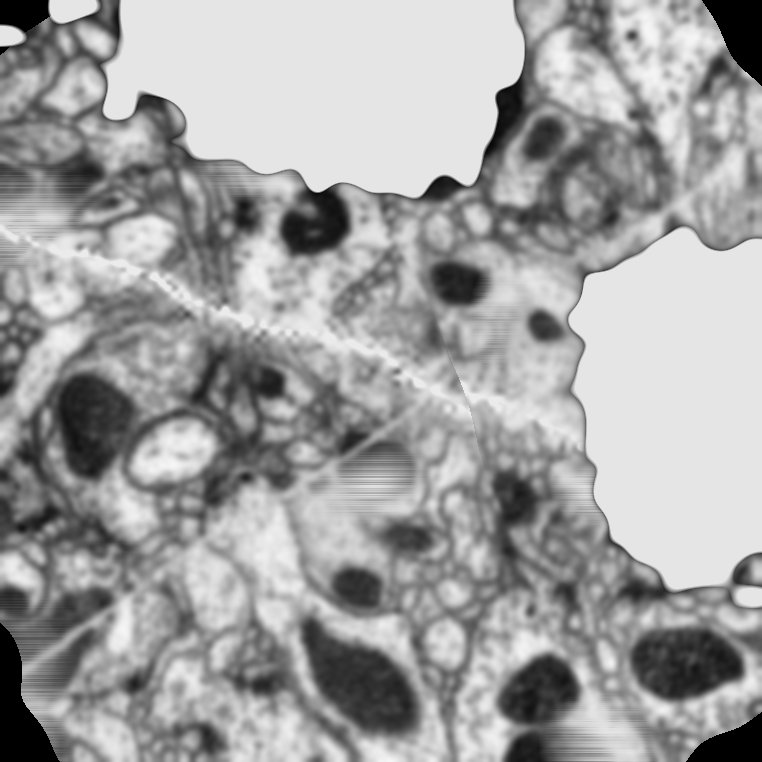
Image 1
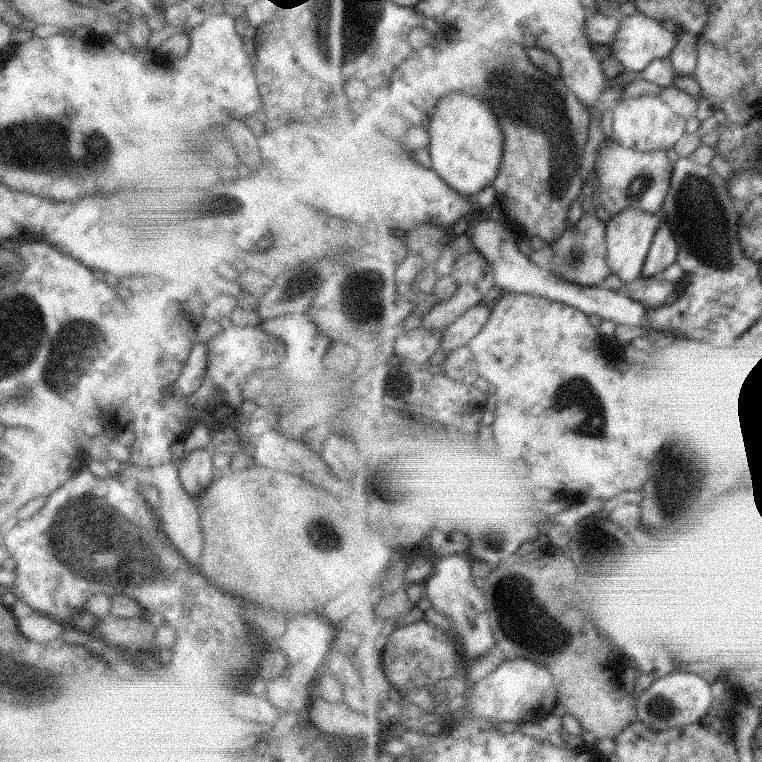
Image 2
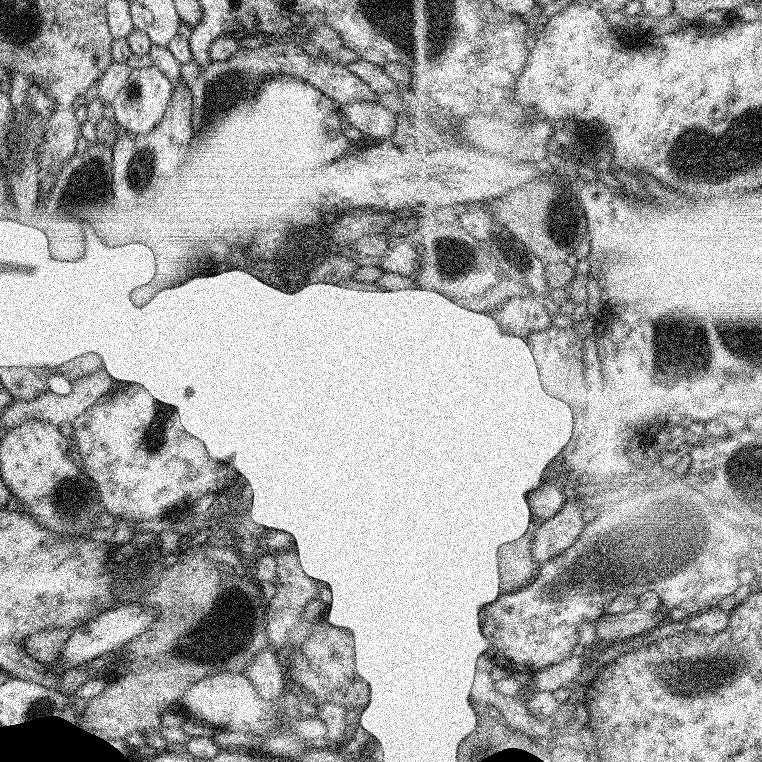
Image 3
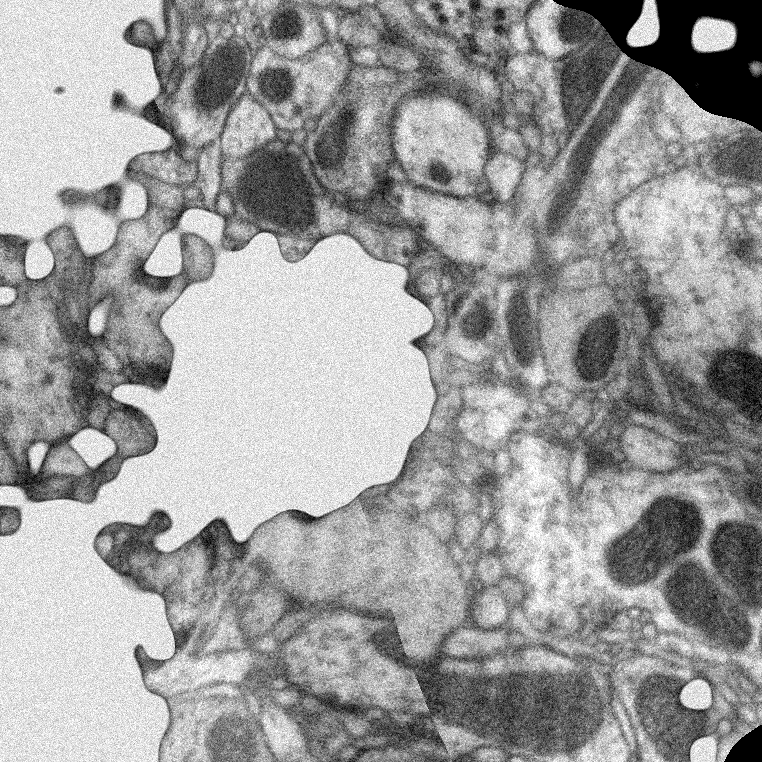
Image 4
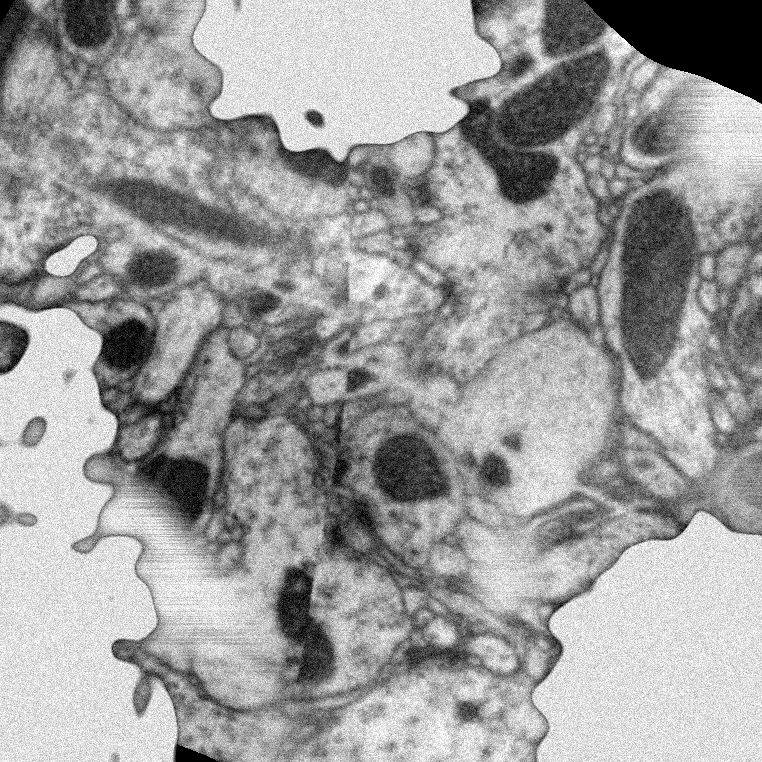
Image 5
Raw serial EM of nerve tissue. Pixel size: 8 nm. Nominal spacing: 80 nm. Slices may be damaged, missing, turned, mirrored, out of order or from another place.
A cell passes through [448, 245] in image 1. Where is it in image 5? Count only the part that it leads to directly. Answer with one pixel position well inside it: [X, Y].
[449, 562]

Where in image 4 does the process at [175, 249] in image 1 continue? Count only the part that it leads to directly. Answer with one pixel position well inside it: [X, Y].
[245, 123]

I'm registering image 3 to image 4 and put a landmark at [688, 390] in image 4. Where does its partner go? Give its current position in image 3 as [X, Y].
[648, 201]

